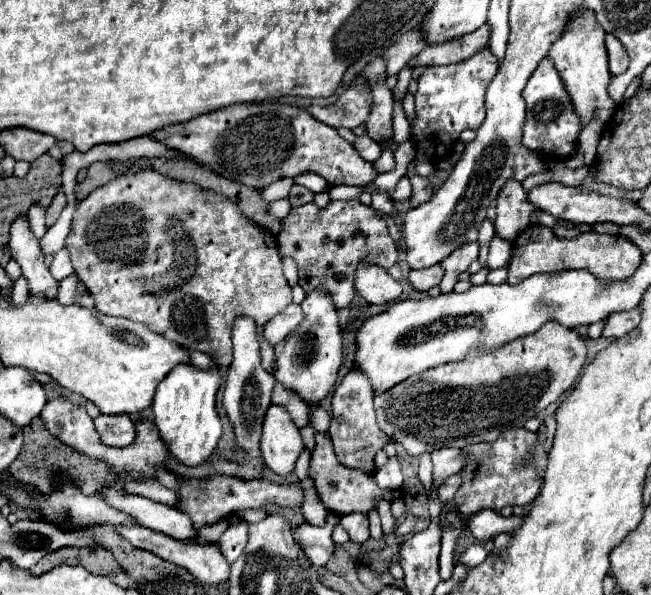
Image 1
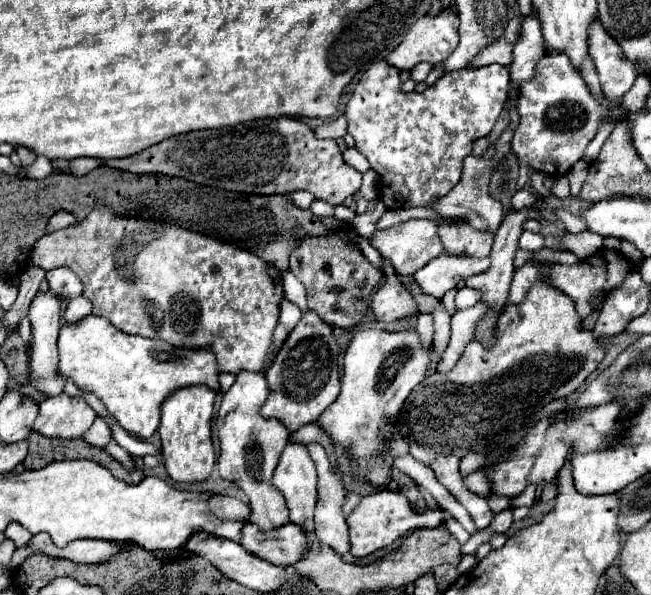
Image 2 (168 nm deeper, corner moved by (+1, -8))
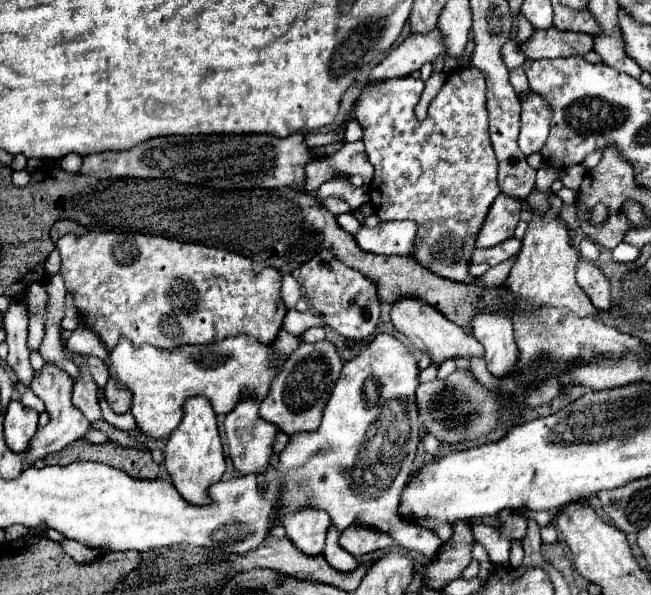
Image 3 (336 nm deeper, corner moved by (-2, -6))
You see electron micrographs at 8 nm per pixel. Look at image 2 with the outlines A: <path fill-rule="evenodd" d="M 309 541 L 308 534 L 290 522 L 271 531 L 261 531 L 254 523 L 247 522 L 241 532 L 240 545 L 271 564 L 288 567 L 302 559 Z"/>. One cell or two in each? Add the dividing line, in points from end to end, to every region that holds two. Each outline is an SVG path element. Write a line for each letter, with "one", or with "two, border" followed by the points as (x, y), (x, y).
A: one

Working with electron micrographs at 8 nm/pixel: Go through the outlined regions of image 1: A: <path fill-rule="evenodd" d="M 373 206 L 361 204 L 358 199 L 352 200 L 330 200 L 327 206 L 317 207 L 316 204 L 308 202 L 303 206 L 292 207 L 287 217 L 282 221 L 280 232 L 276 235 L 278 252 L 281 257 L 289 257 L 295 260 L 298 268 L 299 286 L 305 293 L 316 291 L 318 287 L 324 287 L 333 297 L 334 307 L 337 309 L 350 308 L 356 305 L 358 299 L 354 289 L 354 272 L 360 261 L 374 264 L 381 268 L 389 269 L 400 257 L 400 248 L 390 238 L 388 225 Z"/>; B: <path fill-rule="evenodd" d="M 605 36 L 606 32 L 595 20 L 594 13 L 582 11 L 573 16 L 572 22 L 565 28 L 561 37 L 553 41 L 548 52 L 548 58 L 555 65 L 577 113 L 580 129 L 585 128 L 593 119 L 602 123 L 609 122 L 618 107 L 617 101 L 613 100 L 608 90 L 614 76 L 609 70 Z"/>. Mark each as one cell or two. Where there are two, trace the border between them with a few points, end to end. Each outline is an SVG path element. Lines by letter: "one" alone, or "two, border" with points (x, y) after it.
A: one
B: one

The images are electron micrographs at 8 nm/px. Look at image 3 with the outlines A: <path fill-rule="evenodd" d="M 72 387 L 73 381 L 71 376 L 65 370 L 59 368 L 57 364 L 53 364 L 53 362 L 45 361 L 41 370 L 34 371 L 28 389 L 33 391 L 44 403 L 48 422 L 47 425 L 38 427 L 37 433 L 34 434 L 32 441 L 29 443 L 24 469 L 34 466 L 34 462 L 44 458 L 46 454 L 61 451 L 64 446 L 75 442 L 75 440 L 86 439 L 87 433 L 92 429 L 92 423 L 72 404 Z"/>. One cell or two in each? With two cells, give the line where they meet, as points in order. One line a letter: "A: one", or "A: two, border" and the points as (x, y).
A: one

